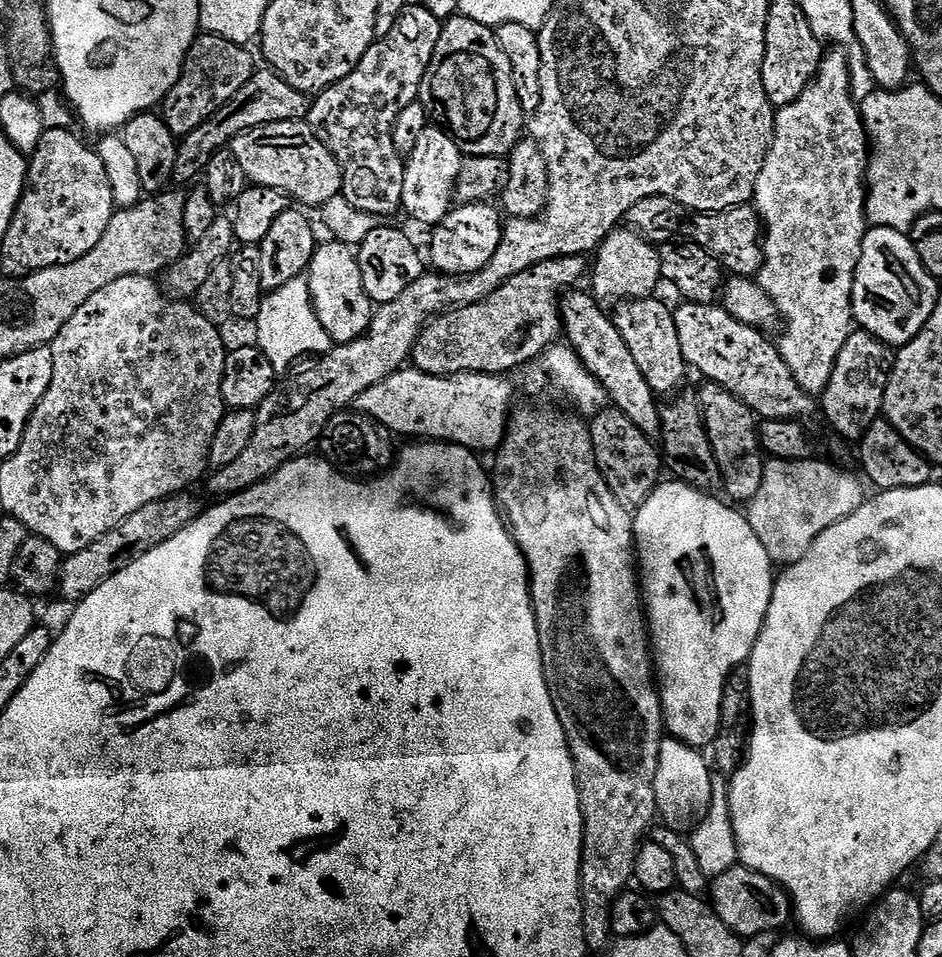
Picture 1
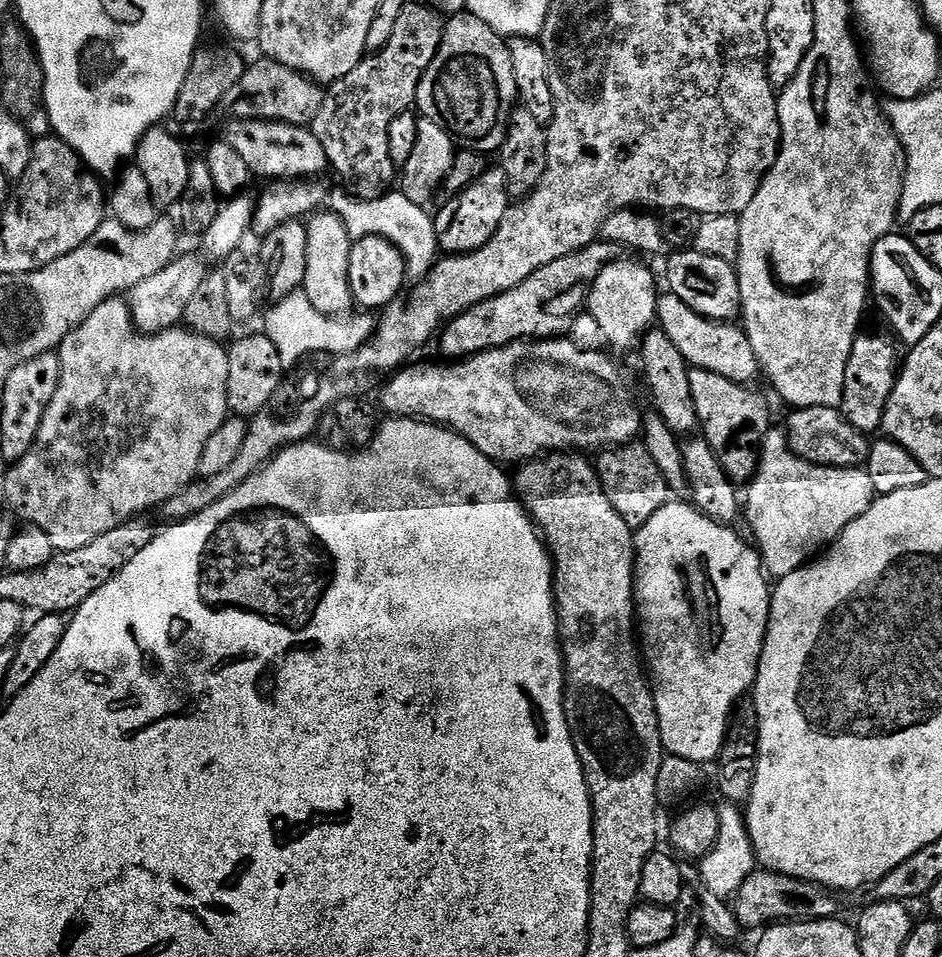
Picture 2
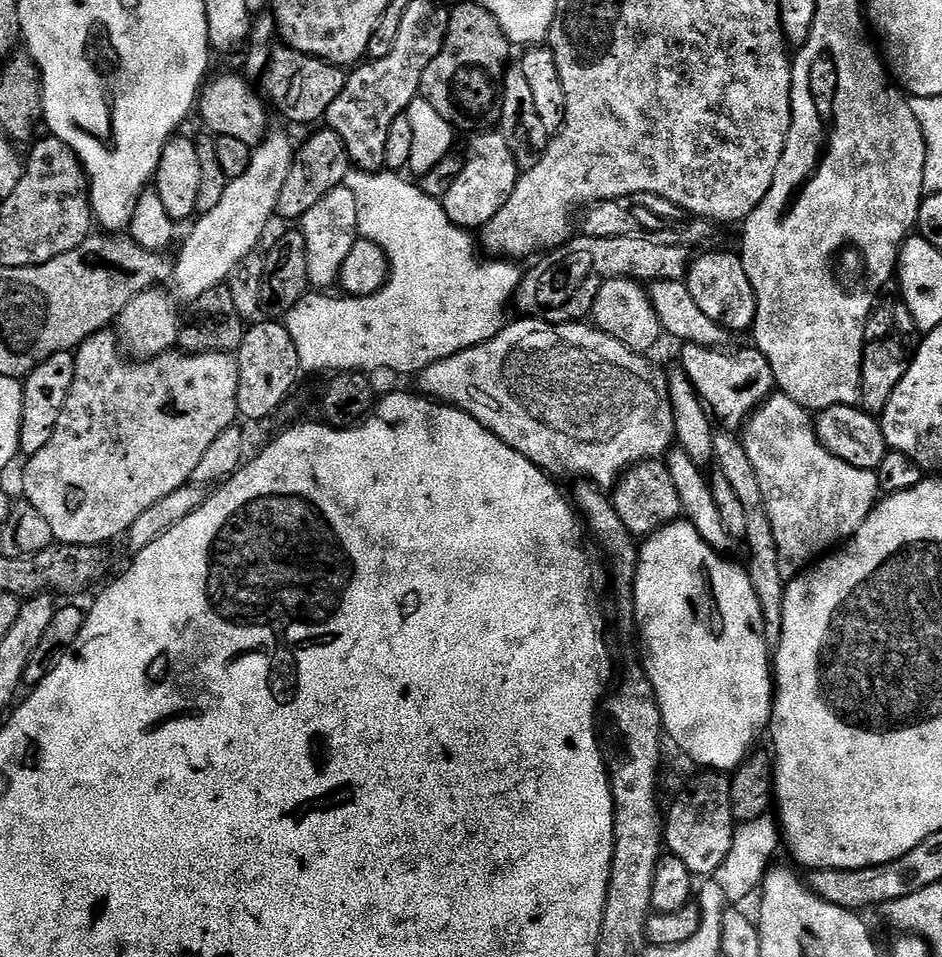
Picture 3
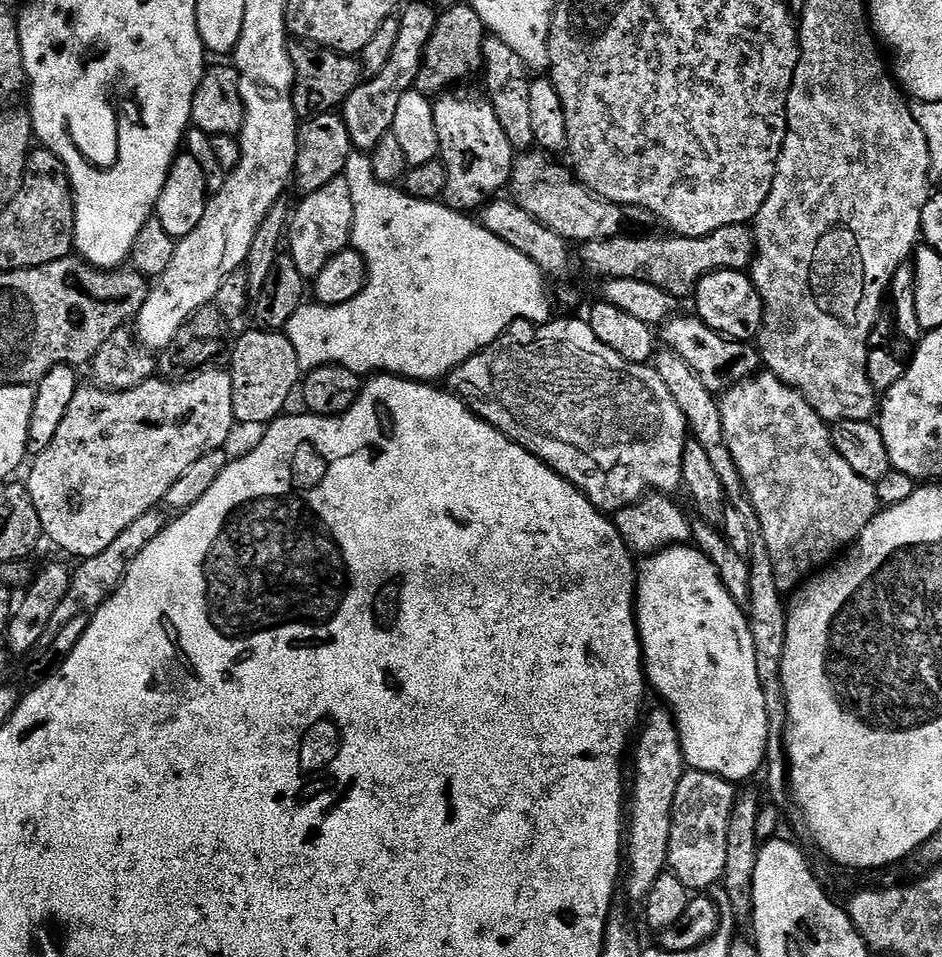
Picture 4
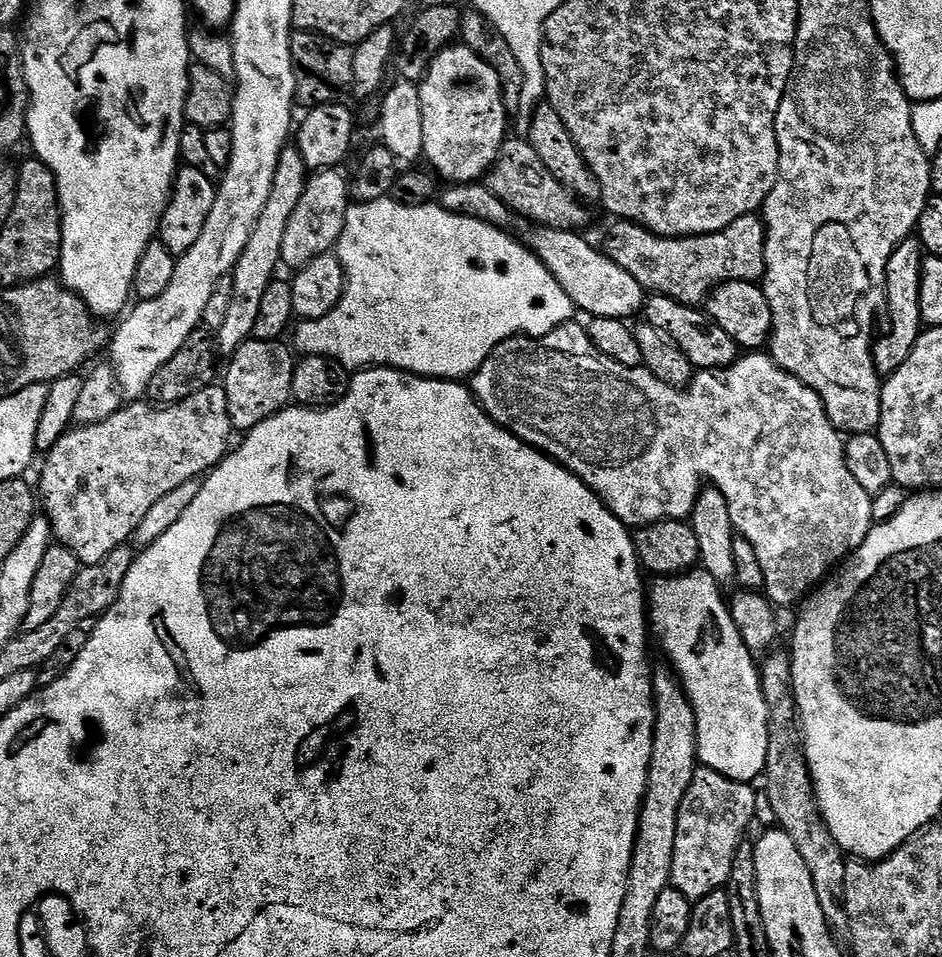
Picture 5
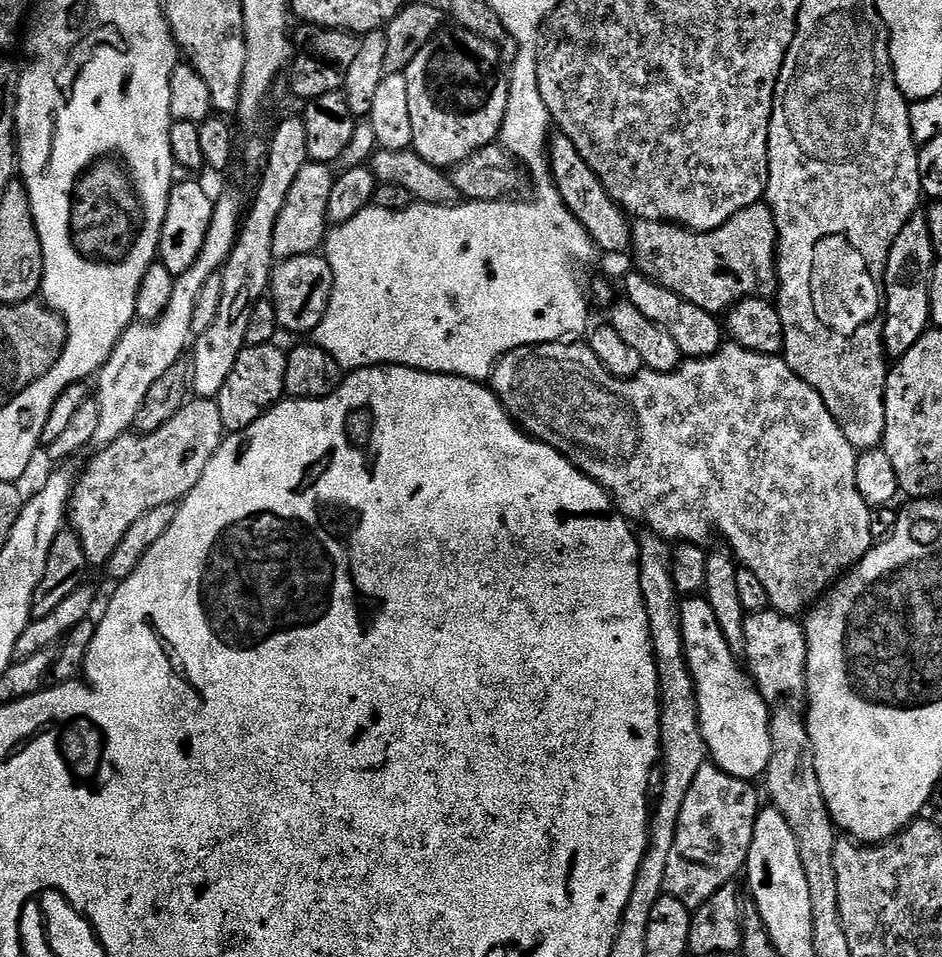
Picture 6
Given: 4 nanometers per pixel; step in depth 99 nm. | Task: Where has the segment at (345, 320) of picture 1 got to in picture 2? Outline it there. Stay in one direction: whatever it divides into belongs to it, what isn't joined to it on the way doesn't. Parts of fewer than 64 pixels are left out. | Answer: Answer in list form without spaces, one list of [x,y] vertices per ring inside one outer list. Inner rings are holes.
[[[331,210],[313,215],[306,227],[306,278],[302,291],[310,298],[310,306],[314,306],[317,317],[343,318],[354,308],[350,290],[350,250],[354,243],[353,237],[349,236],[342,218]]]

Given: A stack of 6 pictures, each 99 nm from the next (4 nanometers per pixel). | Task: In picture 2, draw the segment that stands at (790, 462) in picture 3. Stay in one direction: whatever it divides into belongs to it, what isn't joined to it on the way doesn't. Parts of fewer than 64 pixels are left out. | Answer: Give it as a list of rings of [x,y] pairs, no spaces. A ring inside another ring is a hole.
[[[776,428],[769,429],[761,444],[759,466],[746,491],[748,494],[744,496],[744,519],[746,518],[754,534],[753,541],[759,551],[761,564],[774,578],[793,572],[796,567],[831,545],[854,518],[860,517],[869,508],[876,496],[873,482],[865,469],[826,468],[798,459],[788,444],[787,433]]]

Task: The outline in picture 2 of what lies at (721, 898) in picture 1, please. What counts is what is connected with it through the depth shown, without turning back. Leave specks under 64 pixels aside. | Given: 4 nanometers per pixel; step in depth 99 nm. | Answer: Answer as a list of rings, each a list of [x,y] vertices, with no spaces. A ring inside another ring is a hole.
[[[755,870],[742,882],[731,897],[730,907],[741,929],[758,928],[764,930],[771,925],[785,922],[807,922],[810,920],[830,920],[837,915],[841,897],[833,889],[822,888],[808,880],[793,876],[783,876],[771,870]]]

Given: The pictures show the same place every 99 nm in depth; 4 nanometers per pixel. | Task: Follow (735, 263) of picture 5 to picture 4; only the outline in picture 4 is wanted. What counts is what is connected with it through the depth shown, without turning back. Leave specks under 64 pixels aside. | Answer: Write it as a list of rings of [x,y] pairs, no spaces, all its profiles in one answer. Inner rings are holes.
[[[735,224],[726,226],[722,230],[714,230],[709,236],[678,236],[673,235],[672,240],[656,240],[654,238],[636,238],[621,234],[614,239],[595,240],[581,247],[582,260],[587,270],[600,280],[618,278],[630,278],[634,281],[650,282],[662,290],[666,290],[670,295],[683,298],[691,297],[696,291],[696,283],[702,277],[711,272],[717,272],[723,268],[735,268],[744,270],[751,265],[754,259],[754,232],[751,227]]]

